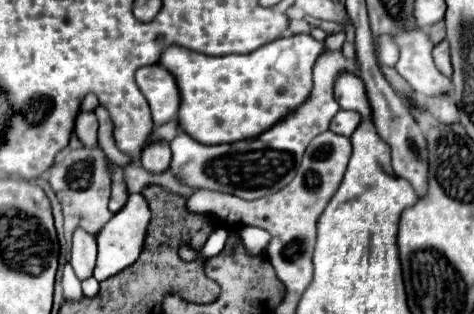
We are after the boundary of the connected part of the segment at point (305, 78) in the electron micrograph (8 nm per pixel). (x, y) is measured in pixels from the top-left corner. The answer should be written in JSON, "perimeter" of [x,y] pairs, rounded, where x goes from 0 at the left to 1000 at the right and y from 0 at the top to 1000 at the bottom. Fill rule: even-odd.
{"perimeter":[[[624,108],[612,121],[578,127],[532,172],[489,172],[489,178],[435,178],[380,146],[359,146],[338,204],[354,217],[367,242],[380,293],[380,344],[371,363],[376,408],[392,420],[422,459],[489,459],[498,446],[519,446],[565,414],[591,369],[603,369],[624,331],[641,325],[641,306],[658,287],[658,204],[667,178],[684,159],[684,134],[662,127],[654,108]]]}

